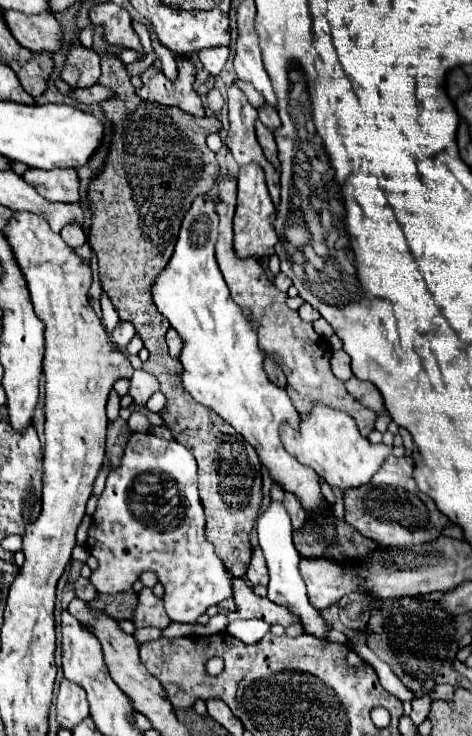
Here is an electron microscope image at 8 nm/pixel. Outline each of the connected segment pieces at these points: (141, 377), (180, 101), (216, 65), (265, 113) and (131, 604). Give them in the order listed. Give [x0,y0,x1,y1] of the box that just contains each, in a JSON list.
[[128,369,160,406],[137,59,205,115],[199,47,229,75],[259,105,281,133],[87,591,135,619]]

